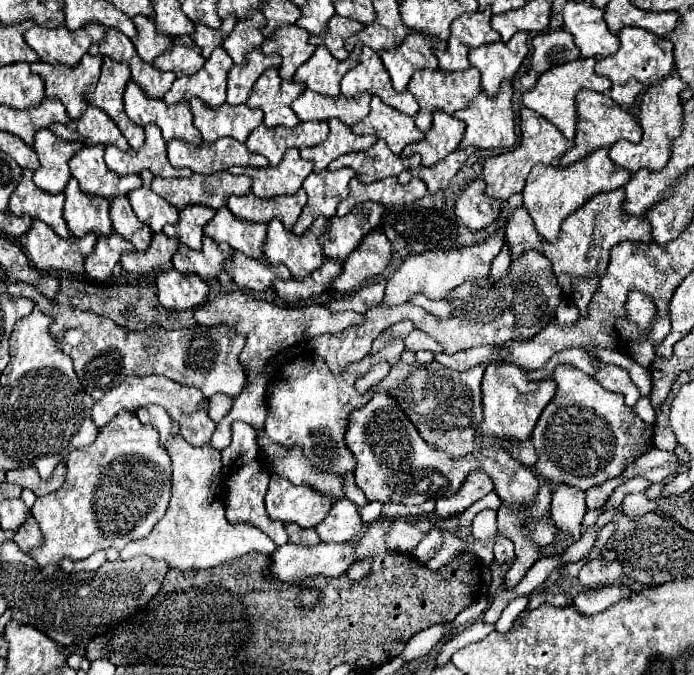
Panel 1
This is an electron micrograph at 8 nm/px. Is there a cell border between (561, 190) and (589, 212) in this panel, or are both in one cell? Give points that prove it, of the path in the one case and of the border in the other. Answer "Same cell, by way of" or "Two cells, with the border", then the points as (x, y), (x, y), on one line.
Two cells, with the border (558, 238), (560, 227), (568, 215), (582, 207), (594, 195), (613, 191), (620, 187)

